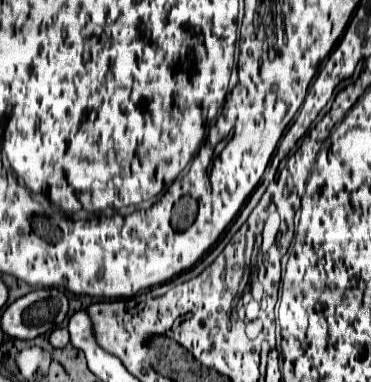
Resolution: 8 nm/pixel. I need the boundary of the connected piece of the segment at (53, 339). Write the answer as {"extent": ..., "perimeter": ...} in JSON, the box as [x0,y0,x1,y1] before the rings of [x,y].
{"extent":[48,328,68,348],"perimeter":[[[56,328],[56,330],[50,334],[48,342],[50,342],[52,346],[56,346],[56,348],[64,348],[64,346],[68,344],[68,330],[66,330],[66,328]]]}

